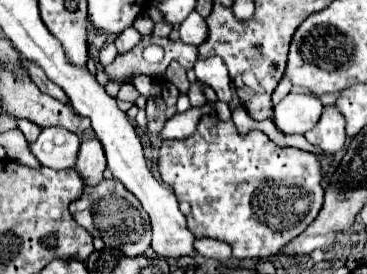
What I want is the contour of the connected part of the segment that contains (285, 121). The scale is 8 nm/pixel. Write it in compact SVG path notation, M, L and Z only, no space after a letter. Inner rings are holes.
M290 92L274 106L276 128L284 134L306 134L316 126L322 114L322 102L314 94Z

